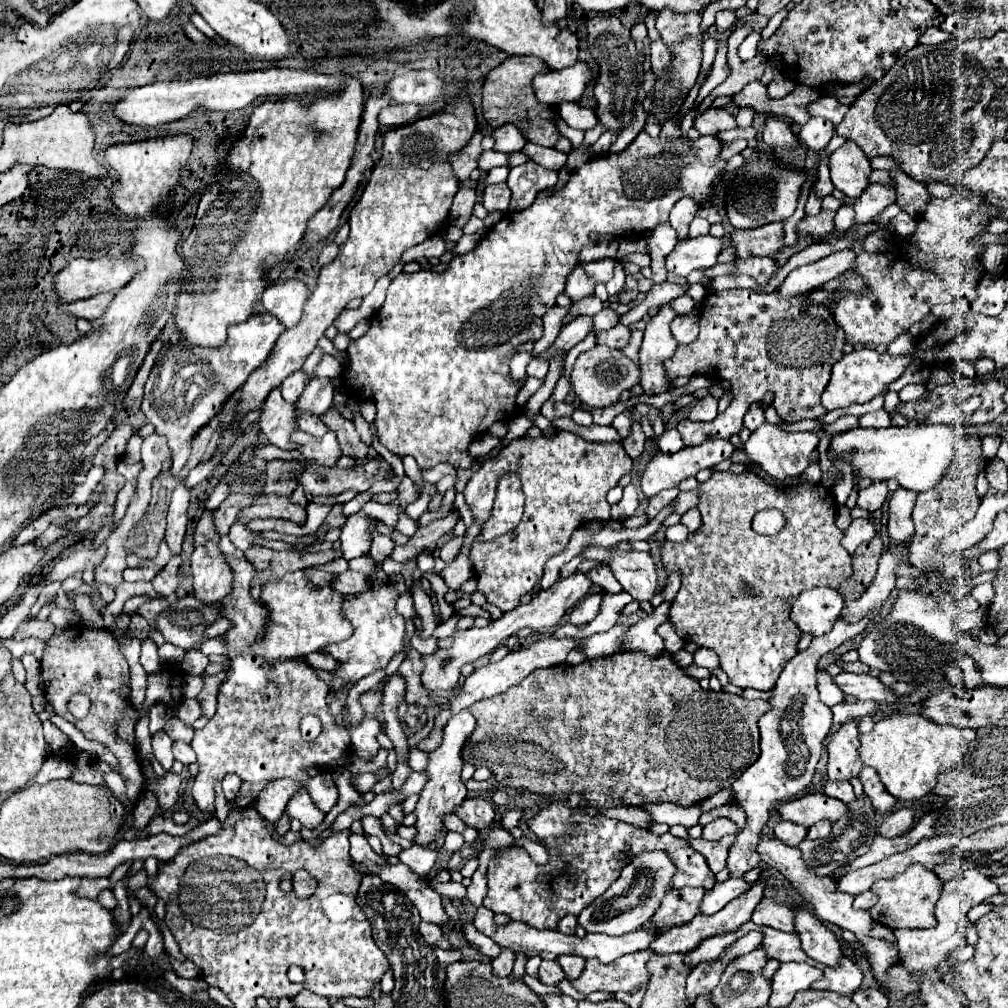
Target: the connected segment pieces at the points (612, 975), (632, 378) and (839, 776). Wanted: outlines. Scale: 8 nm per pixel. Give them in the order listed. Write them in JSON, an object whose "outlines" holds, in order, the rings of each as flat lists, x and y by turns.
{"outlines":[[[640,950,634,954,626,954,612,964,602,964,598,960,586,960,586,968,578,980,572,980,572,986,590,994,596,990,606,992,630,992,634,986,648,982,646,962,650,958,648,950]],[[594,346,588,352,582,352,576,358,576,364,570,374,570,384,574,394,590,408,604,408,620,400,620,394,624,390,630,390,634,384,640,382,640,368,626,358,620,350,614,348,604,348,604,346]],[[846,720,828,740,828,780,850,780,850,776,858,776,862,762,858,756,858,720]]]}

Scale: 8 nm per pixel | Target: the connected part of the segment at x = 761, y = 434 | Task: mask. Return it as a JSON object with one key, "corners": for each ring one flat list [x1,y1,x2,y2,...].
{"corners":[[764,422,760,428,756,428,748,442,744,442,744,450,754,460,760,464,772,478,784,480,788,476,800,476,808,468,808,456,810,452,818,446,818,436,812,432,786,432,776,424]]}

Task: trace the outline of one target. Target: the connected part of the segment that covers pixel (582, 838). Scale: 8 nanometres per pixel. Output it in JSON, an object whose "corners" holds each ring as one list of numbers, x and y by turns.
{"corners":[[556,800,542,808,528,820,528,828,538,836,538,842,548,850,548,862,536,864,522,846,498,848,488,866,488,894,484,906,494,914,506,914,512,920,522,920,538,930,558,930,558,920,566,914,578,916,590,902,602,896,608,886,620,876,622,868,642,852,662,850,676,866,670,888,706,888,716,884,714,872,708,868,704,856,696,852,688,840,672,834,656,836,642,832,620,820,602,814,588,814,586,810,572,810,568,800]]}

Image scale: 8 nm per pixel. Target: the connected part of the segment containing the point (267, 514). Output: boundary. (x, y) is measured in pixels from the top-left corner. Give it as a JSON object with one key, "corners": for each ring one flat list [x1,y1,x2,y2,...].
{"corners":[[262,494,254,500,252,506,244,508,238,512,240,522,250,522,256,518,282,518,290,520,298,526,304,526,306,522,306,508,292,504,290,496,280,496,280,494]]}

